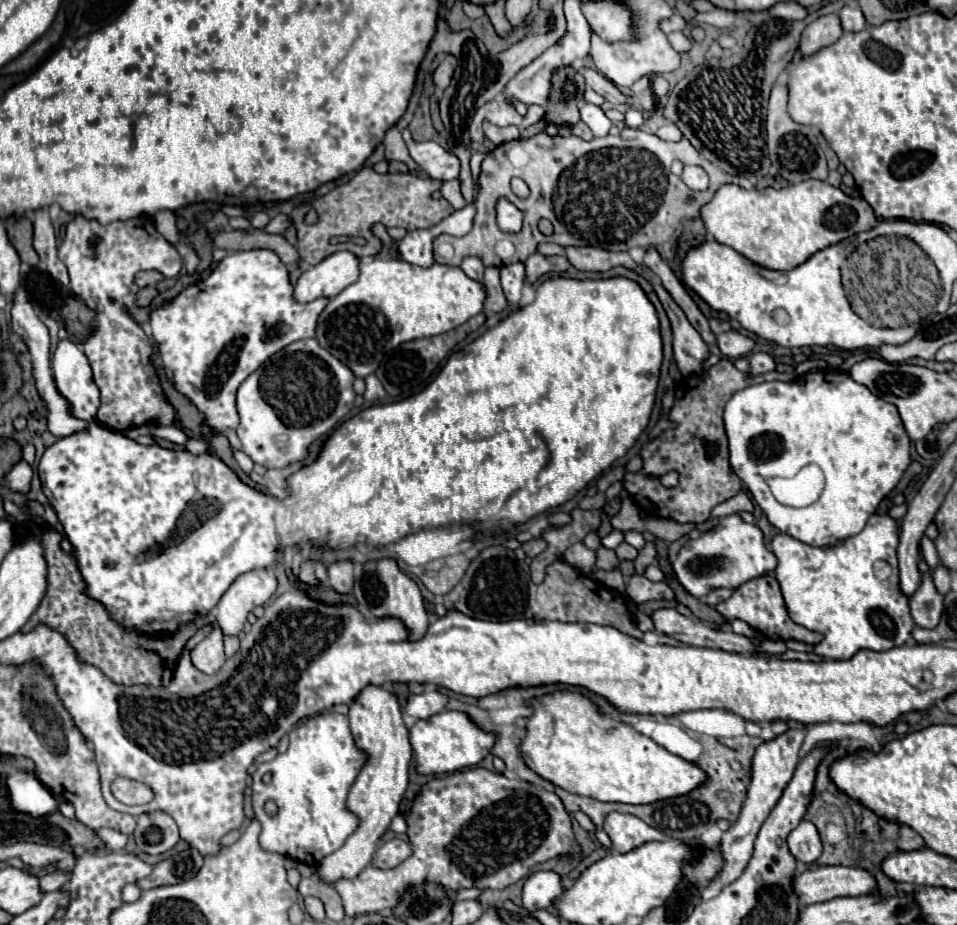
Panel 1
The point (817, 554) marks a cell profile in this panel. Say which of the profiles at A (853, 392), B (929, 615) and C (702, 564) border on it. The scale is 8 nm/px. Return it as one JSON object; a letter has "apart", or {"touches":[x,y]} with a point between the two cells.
{"A":{"touches":[831,544]},"B":{"touches":[910,613]},"C":{"touches":[775,558]}}

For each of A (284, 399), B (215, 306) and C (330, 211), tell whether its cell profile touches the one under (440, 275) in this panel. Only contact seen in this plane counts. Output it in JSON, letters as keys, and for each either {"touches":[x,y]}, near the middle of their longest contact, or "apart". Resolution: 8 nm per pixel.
{"A":{"touches":[335,356]},"B":{"touches":[319,316]},"C":{"touches":[369,257]}}

